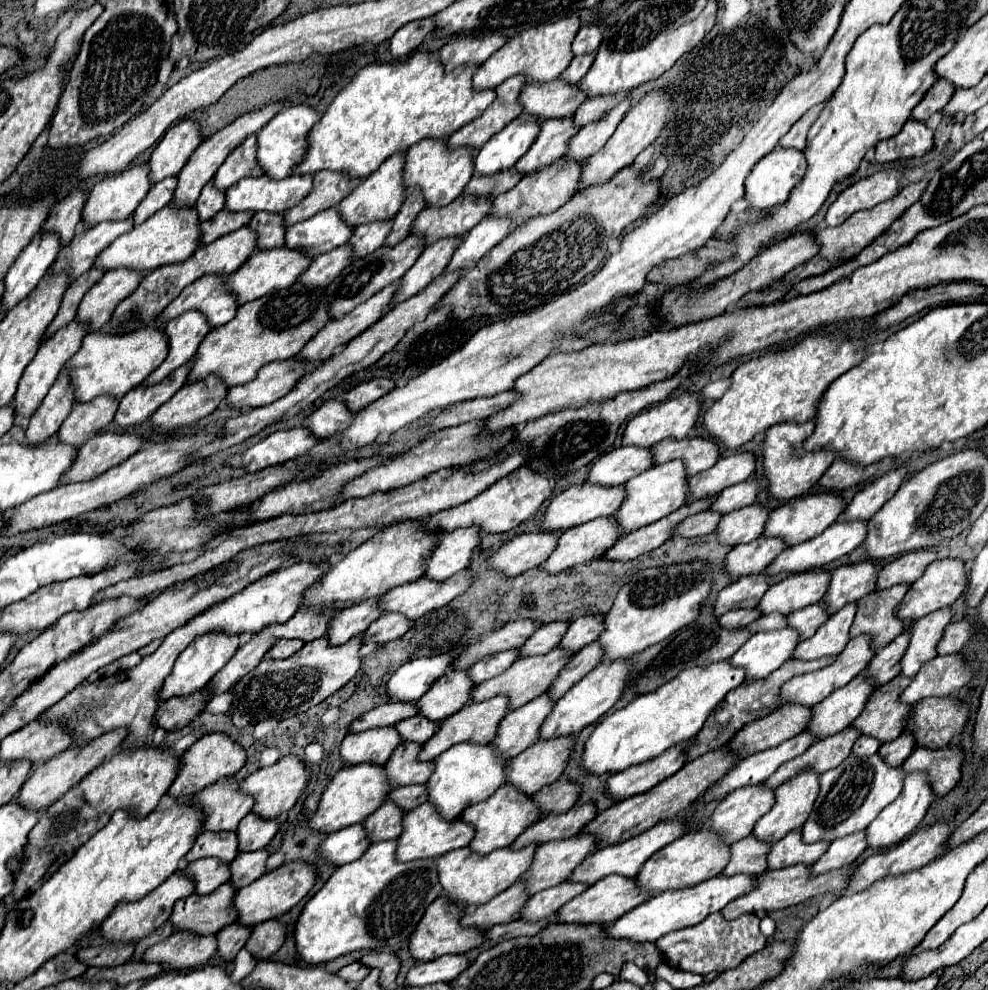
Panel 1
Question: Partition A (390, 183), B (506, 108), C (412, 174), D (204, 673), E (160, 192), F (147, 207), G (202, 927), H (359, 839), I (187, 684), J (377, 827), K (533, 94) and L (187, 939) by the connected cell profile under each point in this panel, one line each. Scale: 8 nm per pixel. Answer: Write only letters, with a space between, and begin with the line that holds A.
A
B
C
D I
E F
G
H
J
K
L

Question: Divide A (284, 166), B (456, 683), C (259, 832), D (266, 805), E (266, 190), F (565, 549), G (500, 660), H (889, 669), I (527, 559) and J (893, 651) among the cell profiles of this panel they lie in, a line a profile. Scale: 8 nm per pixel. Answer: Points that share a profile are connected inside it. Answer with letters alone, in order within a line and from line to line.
A
B
C
D
E
F
G
H J
I

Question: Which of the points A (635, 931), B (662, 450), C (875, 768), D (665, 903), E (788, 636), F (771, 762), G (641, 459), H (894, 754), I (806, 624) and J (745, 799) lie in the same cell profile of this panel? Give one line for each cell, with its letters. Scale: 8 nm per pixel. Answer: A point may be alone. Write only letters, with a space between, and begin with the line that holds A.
A D
B
C
E
F
G
H
I
J

